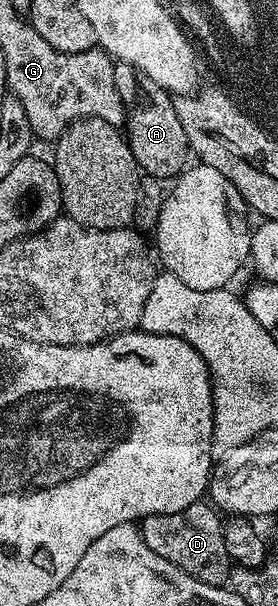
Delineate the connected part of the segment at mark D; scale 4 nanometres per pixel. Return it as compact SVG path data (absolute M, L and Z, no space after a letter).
M206 501L191 504L177 513L159 513L143 518L138 528L142 539L146 539L146 547L154 551L154 555L162 555L174 567L182 567L194 579L202 583L223 586L230 577L230 562L226 543L224 542L224 526L219 512Z

